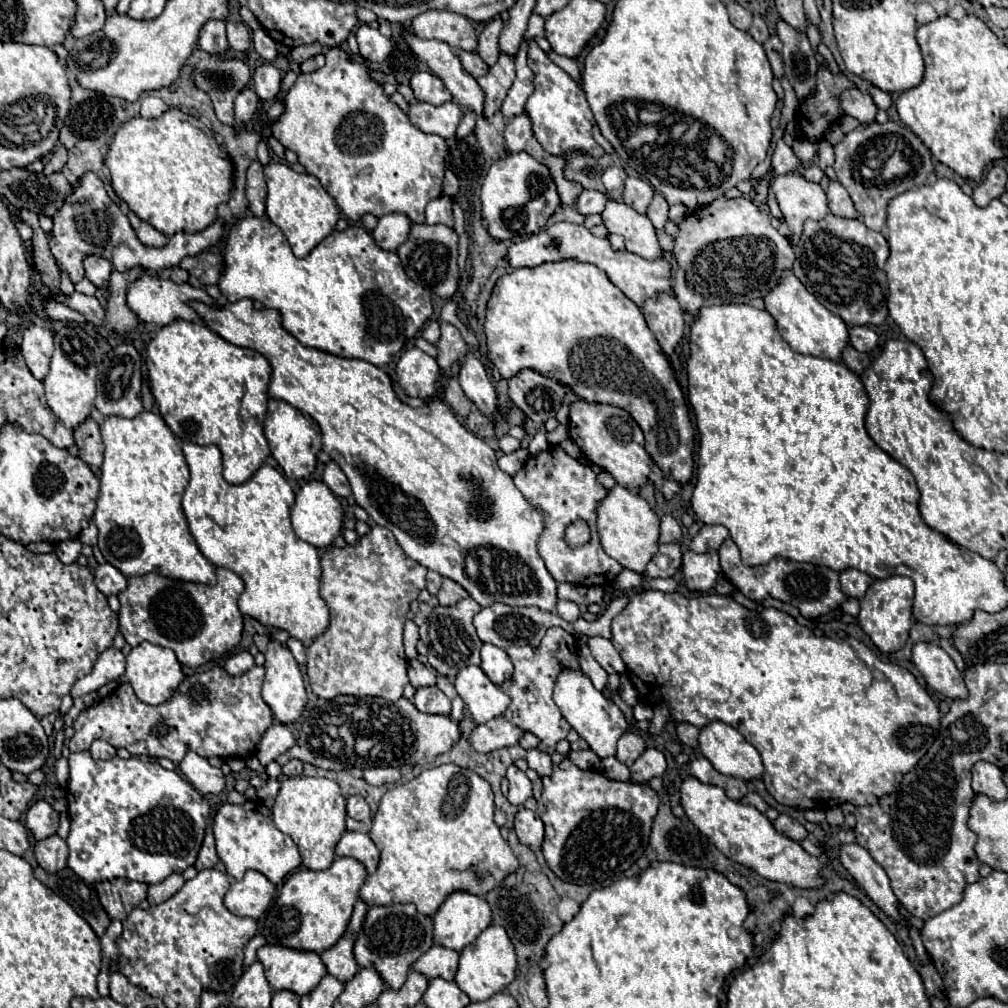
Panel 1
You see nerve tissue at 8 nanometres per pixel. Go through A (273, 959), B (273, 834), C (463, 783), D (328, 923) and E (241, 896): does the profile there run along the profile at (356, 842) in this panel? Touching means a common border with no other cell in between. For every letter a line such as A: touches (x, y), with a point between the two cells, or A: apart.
A: apart
B: apart
C: touches (379, 853)
D: touches (355, 860)
E: apart

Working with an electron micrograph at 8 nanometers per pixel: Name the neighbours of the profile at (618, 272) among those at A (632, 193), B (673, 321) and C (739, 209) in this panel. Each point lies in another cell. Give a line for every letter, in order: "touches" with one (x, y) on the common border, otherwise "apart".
A: apart
B: touches (654, 294)
C: touches (673, 272)

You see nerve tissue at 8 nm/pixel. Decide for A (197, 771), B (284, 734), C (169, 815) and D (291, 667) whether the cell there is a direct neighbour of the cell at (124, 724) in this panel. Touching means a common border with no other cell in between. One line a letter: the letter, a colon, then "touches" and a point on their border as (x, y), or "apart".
A: touches (193, 752)
B: touches (261, 737)
C: touches (79, 751)
D: touches (263, 697)

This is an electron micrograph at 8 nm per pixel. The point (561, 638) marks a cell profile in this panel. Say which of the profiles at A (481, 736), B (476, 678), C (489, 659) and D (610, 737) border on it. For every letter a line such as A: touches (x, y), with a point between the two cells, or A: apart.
A: touches (512, 724)
B: touches (507, 696)
C: touches (513, 666)
D: touches (555, 702)

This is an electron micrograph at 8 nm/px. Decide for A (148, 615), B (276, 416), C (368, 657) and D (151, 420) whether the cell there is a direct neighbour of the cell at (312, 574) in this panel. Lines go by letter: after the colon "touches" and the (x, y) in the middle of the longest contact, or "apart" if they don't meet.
A: touches (243, 584)
B: touches (286, 478)
C: touches (322, 599)
D: touches (185, 515)

